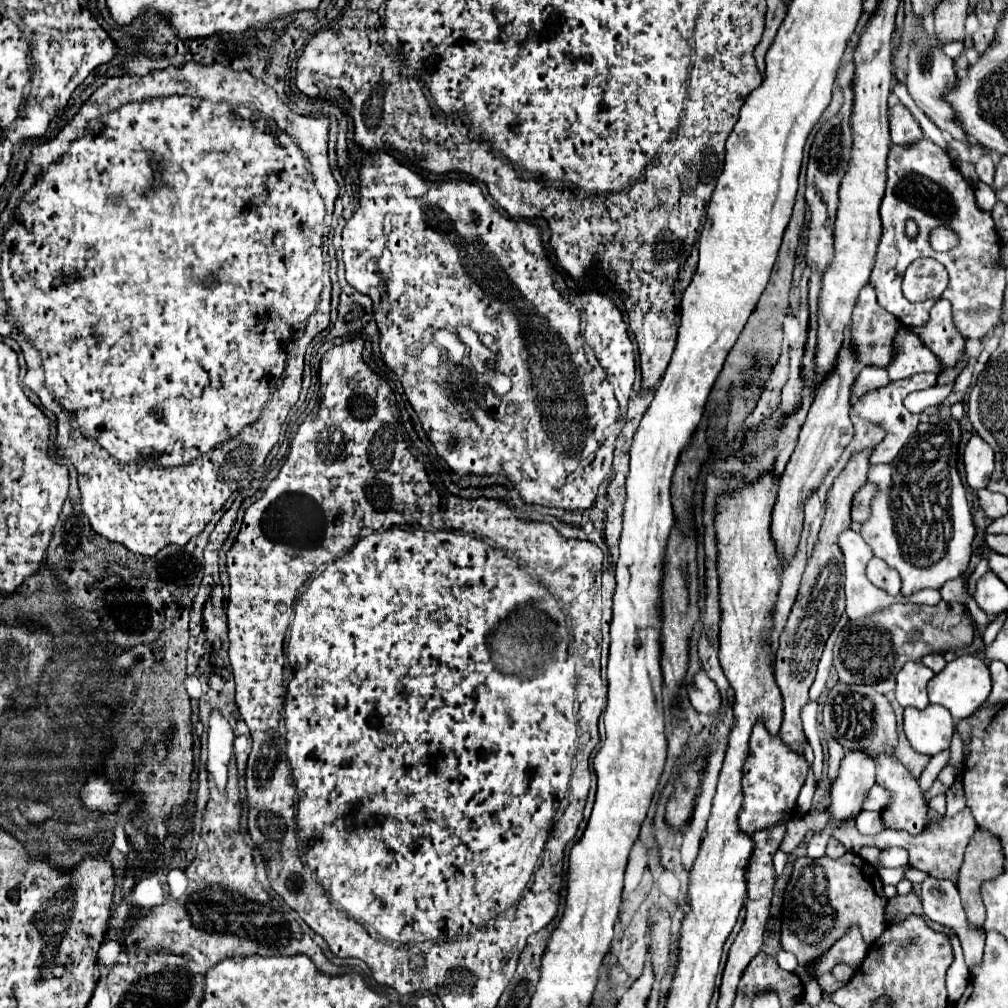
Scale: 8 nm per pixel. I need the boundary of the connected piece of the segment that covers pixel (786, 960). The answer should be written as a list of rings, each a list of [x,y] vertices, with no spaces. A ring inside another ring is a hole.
[[[780,950],[780,954],[776,956],[776,960],[778,960],[778,964],[780,964],[784,970],[788,970],[788,972],[796,972],[798,960],[796,960],[794,954],[790,954],[790,952],[786,952],[786,950]]]

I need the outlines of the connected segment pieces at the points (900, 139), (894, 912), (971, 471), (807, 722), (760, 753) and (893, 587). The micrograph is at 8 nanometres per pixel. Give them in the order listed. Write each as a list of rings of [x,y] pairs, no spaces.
[[[896,104],[896,106],[892,106],[890,134],[892,134],[894,144],[908,146],[908,144],[914,144],[918,138],[922,138],[922,128],[906,106]]]
[[[910,892],[906,896],[894,896],[888,900],[888,906],[886,906],[886,912],[884,912],[884,918],[886,922],[900,922],[904,920],[908,914],[920,914],[922,916],[922,908],[920,908],[920,898]]]
[[[976,432],[970,436],[964,448],[964,470],[966,482],[974,490],[986,488],[994,470],[994,452],[980,436],[976,436]]]
[[[810,702],[804,706],[802,710],[802,724],[804,724],[804,734],[810,742],[810,746],[814,748],[814,776],[816,776],[816,782],[820,780],[822,776],[822,744],[820,744],[820,734],[818,734],[818,722],[816,722],[816,710],[818,710],[818,704],[816,702]]]
[[[758,722],[750,738],[750,756],[744,764],[744,802],[740,808],[740,828],[748,834],[754,834],[762,828],[768,828],[784,818],[786,812],[794,812],[796,798],[804,786],[808,772],[808,762],[796,752],[784,746],[780,736],[770,736],[764,730],[764,724]]]
[[[872,558],[868,562],[866,574],[872,584],[886,590],[888,594],[900,594],[900,576],[894,568],[888,568],[888,564],[884,564],[884,560]]]

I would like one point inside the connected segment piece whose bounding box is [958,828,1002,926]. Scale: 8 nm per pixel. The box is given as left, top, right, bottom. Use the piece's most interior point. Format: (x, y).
(983, 860)

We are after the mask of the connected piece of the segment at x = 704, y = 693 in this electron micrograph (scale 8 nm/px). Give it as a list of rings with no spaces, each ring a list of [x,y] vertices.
[[[700,670],[694,676],[694,682],[688,686],[688,698],[700,714],[714,714],[722,706],[720,690],[716,688],[716,682],[706,676],[704,670]]]

